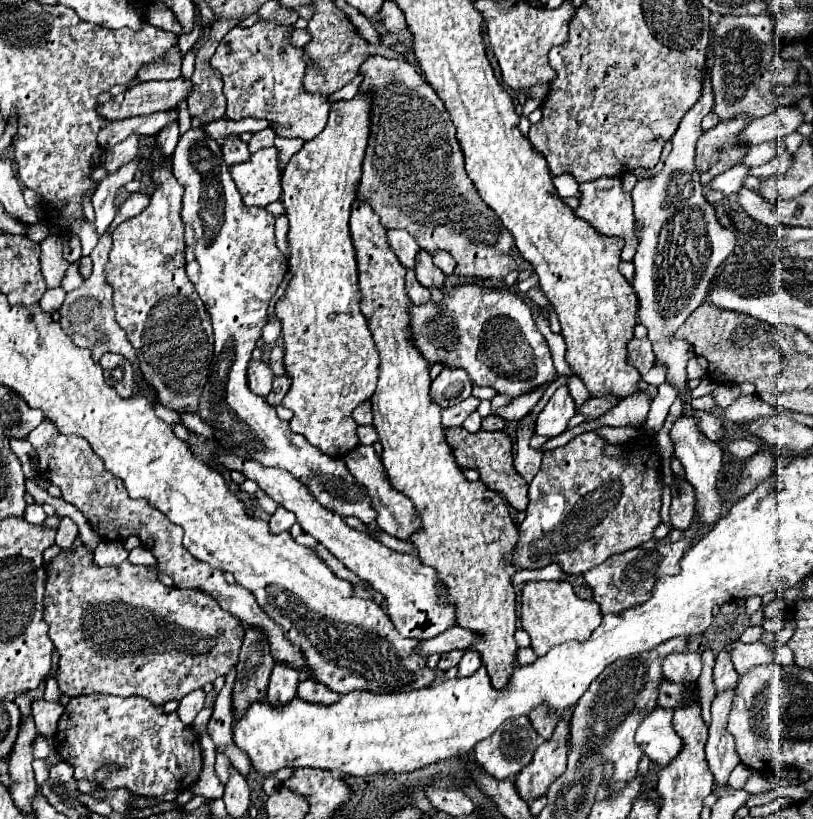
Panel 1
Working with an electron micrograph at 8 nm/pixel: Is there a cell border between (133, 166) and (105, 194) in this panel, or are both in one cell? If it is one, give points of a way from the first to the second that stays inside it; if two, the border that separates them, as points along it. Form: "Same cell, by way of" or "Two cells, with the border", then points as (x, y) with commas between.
Same cell, by way of (103, 189)

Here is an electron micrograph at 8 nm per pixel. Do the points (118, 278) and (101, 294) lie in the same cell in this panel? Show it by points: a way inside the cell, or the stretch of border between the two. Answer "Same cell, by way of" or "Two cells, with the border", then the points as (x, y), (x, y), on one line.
Two cells, with the border (109, 253), (109, 263), (105, 268), (105, 274), (107, 282), (113, 287), (114, 290), (112, 301), (114, 304), (114, 311), (116, 312), (116, 318)

